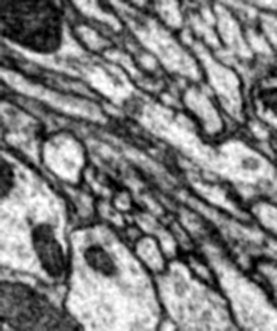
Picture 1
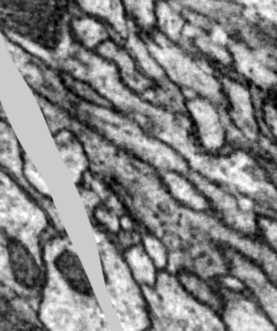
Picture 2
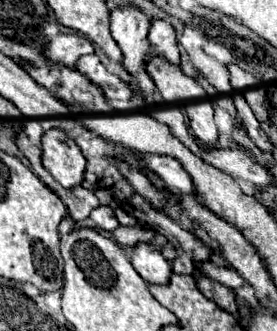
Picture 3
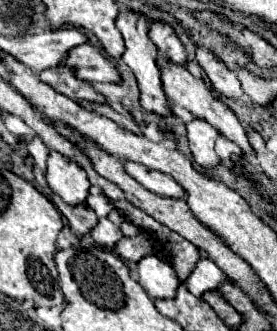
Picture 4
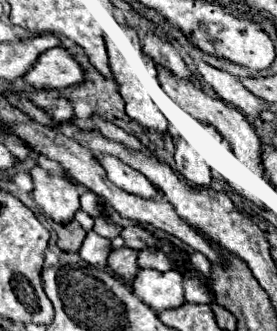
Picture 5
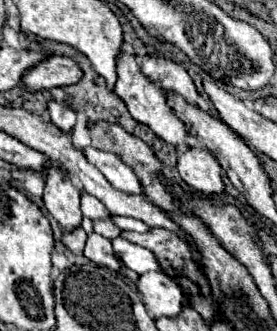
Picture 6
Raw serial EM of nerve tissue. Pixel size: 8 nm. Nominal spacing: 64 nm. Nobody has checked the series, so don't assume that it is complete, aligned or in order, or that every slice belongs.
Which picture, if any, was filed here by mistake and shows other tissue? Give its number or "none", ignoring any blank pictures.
none

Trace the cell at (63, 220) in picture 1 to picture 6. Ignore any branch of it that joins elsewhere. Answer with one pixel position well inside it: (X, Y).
(7, 246)

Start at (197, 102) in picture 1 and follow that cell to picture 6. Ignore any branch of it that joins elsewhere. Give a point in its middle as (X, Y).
(196, 167)

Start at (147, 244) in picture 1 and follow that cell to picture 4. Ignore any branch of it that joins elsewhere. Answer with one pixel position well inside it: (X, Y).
(158, 278)

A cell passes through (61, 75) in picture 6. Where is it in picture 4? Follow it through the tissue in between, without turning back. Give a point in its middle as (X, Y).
(85, 61)

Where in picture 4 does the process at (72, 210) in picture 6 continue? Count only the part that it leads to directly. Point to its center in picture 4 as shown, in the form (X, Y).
(64, 178)

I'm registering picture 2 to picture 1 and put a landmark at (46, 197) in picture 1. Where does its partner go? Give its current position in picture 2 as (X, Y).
(23, 201)

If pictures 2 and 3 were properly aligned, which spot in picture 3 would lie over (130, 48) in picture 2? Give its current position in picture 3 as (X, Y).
(120, 62)

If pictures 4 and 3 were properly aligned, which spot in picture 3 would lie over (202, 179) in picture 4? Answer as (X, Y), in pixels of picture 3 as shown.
(203, 167)

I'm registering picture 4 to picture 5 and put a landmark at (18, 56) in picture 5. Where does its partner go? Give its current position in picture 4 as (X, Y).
(41, 53)

